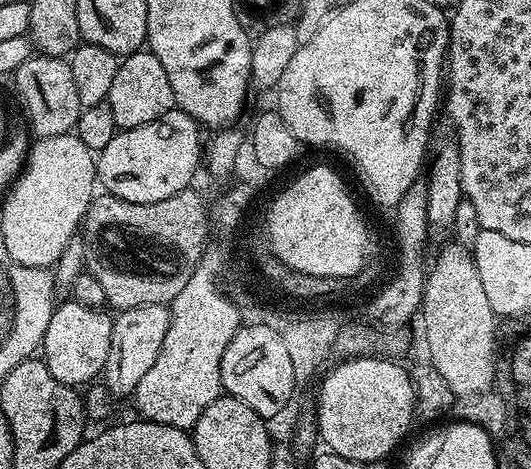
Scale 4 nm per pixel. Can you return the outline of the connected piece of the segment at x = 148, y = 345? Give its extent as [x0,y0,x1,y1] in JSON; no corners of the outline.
[102,304,171,397]

